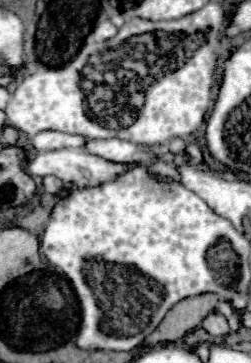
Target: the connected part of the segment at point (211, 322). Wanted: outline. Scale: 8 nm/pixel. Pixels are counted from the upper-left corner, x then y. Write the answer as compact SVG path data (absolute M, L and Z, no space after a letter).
M211 312L209 316L203 318L203 324L201 324L213 338L223 338L229 334L229 324L227 324L227 318L219 312Z

